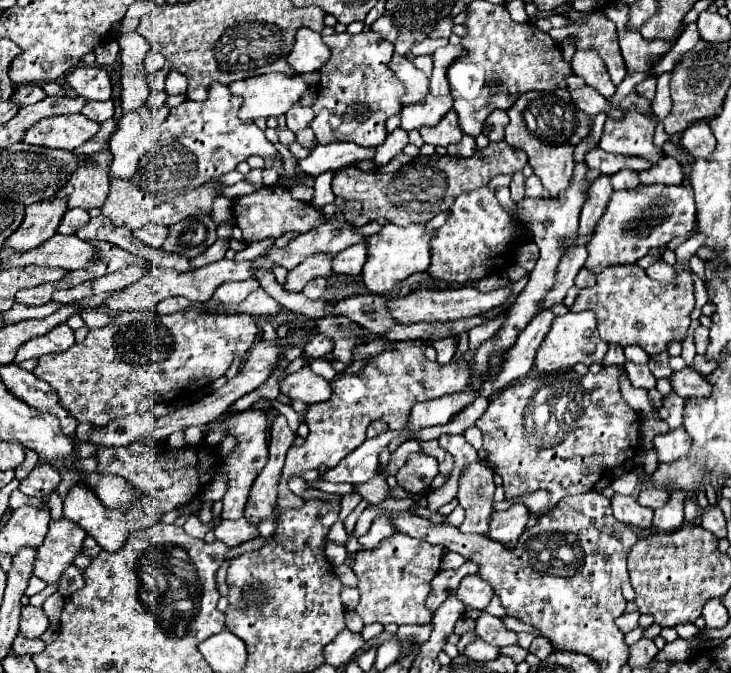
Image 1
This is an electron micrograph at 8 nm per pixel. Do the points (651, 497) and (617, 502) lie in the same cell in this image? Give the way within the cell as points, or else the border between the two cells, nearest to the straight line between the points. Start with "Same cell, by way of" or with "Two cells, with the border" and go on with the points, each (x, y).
Two cells, with the border (635, 495), (637, 502), (641, 506), (652, 508), (654, 511)

